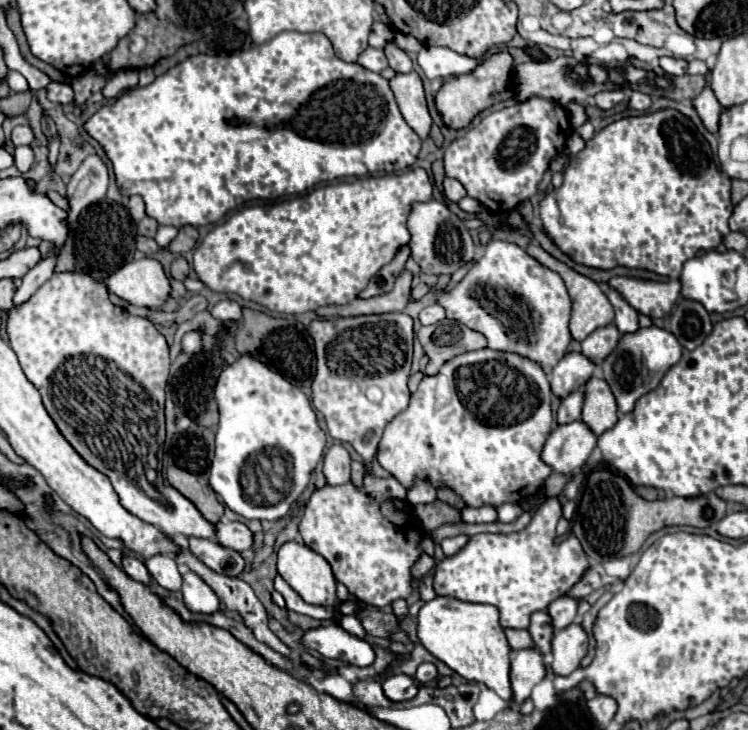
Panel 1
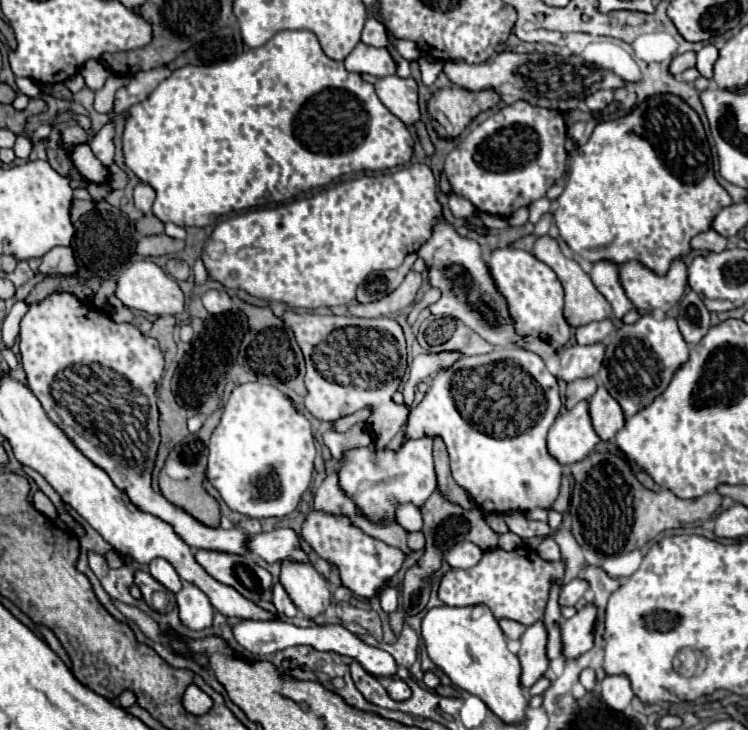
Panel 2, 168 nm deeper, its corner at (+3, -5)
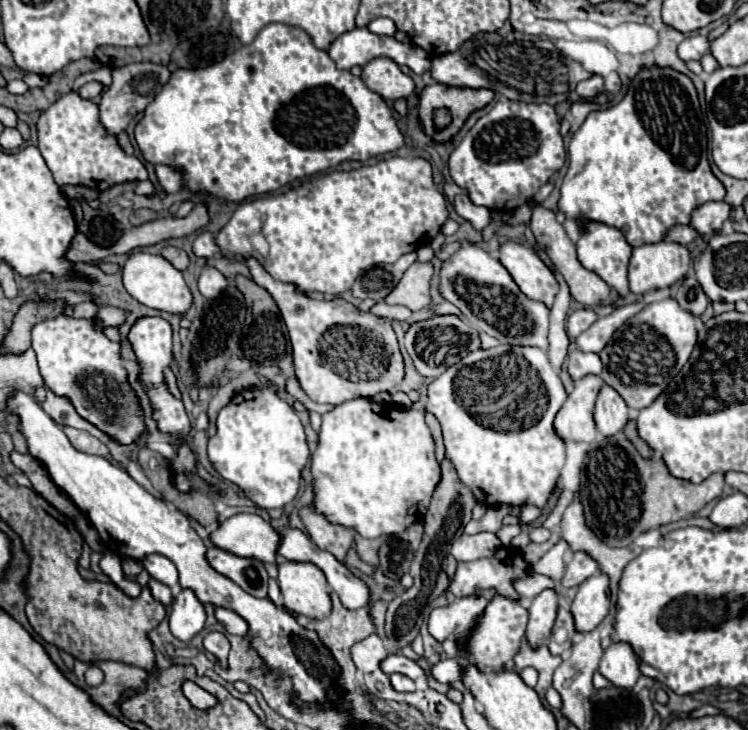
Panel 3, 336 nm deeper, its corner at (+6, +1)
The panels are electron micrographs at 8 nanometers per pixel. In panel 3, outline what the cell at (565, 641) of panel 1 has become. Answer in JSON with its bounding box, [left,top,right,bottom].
[572,571,610,631]

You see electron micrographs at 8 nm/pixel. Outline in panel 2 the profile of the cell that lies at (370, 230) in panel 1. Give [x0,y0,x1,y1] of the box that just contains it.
[201,163,441,309]

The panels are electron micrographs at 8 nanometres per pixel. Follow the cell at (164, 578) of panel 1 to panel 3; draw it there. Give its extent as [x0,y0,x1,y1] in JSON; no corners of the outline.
[142,555,178,587]

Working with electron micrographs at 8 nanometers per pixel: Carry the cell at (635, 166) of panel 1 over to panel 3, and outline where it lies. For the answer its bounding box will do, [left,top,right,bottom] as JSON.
[560,67,726,247]

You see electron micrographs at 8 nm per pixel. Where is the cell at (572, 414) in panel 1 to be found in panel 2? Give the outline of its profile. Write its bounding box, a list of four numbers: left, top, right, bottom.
[565,379,597,409]

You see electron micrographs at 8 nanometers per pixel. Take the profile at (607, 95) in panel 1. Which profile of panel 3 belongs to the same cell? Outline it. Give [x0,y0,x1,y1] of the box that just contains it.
[576,75,604,99]

